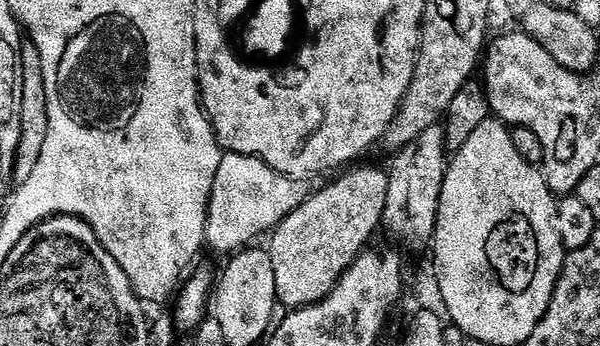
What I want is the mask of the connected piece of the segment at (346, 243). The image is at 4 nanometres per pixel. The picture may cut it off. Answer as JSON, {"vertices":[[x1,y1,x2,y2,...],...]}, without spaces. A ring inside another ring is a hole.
{"vertices":[[357,167,327,182,269,236,272,273,276,275,276,293,283,308,307,307,328,298,342,274,371,246,374,230,383,226,387,172,382,167]]}

